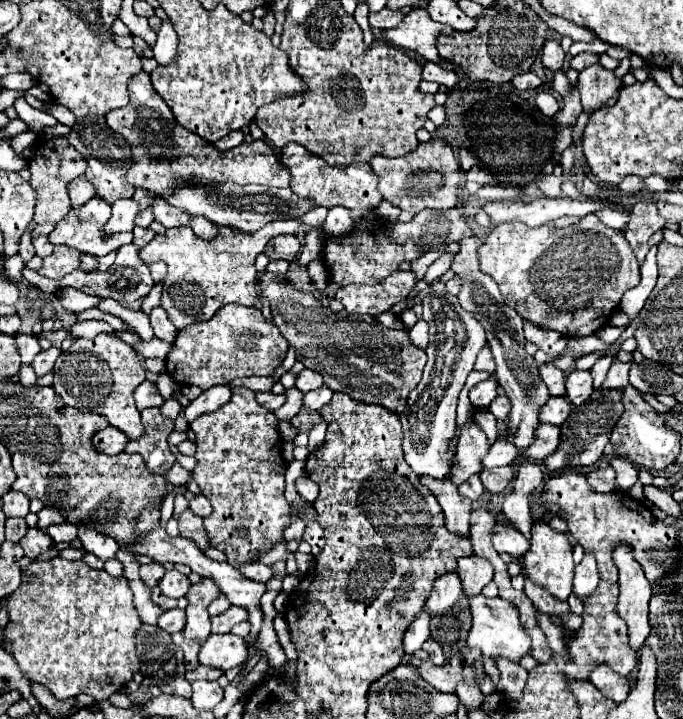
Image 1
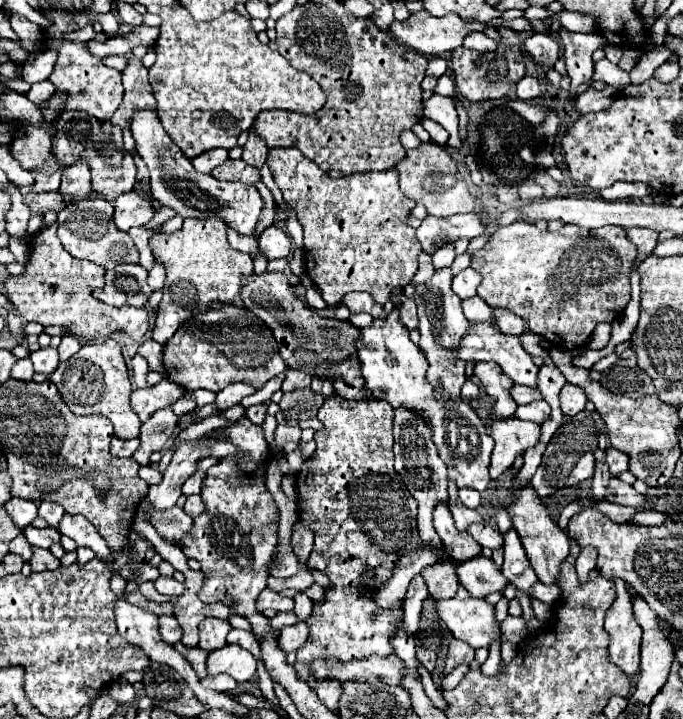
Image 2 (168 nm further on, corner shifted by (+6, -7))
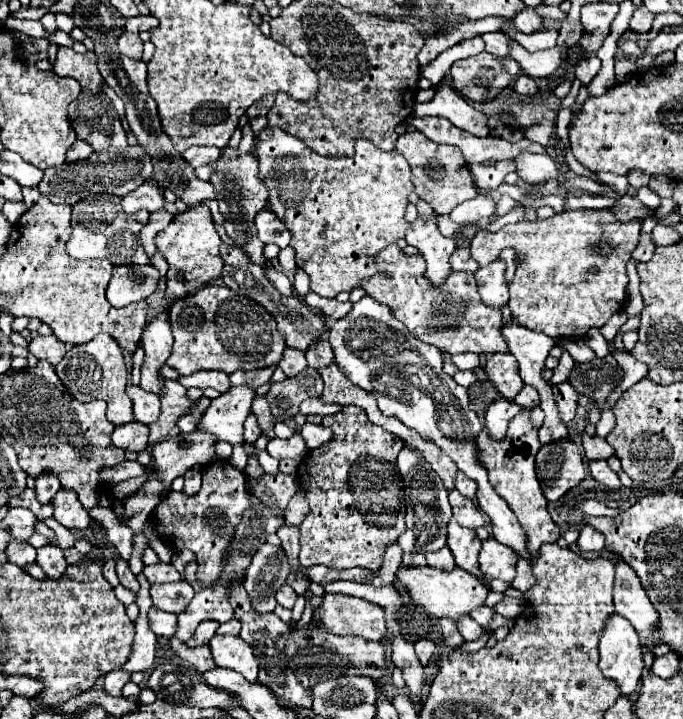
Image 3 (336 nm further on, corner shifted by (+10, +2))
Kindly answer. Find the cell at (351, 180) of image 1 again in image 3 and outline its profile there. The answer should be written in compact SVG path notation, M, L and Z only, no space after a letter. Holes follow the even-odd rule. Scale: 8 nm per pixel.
M264 127L256 137L258 155L258 177L268 187L270 209L284 221L290 231L290 247L296 251L296 267L308 273L310 291L322 297L336 297L340 291L352 291L358 281L372 277L376 271L374 257L386 245L396 243L404 237L408 223L404 219L404 209L408 205L408 195L414 191L410 185L410 165L396 151L382 151L368 139L358 139L360 149L352 157L322 157L298 137L288 135L278 127Z

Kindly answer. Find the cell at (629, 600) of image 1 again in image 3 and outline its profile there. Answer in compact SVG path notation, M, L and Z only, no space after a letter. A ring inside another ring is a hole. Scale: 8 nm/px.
M612 615L600 639L600 669L620 687L620 695L636 693L644 669L638 633L624 617Z

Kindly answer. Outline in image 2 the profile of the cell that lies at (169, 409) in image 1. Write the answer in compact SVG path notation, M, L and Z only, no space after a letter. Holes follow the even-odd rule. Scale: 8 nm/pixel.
M180 398L180 400L178 400L178 402L174 402L170 408L172 408L172 412L174 412L176 416L182 416L182 414L186 414L186 412L192 412L192 410L196 408L196 402L194 402L194 400Z

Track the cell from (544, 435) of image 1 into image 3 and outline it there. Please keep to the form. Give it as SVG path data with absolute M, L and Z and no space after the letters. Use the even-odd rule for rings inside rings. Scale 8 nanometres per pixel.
M498 399L494 401L488 411L486 411L486 427L490 429L490 435L494 439L502 439L506 435L506 429L508 429L508 423L514 415L518 415L522 409L514 403L514 401L508 401L508 399Z

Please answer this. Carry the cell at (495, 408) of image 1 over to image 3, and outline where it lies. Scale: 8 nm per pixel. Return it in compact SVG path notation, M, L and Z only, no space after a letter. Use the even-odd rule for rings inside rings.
M494 353L486 363L486 375L506 399L514 399L524 387L518 373L518 361L510 353Z

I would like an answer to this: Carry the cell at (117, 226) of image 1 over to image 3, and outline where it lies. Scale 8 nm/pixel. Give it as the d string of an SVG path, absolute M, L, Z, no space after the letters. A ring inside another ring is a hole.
M152 183L140 185L136 191L128 193L128 195L122 199L122 209L124 209L126 213L134 213L134 211L138 211L138 209L142 209L142 207L152 213L152 211L160 209L162 205L164 205L164 195L162 195L162 191L160 191L156 185L152 185Z

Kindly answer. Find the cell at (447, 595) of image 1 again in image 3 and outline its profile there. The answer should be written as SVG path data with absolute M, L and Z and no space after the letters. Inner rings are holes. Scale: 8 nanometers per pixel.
M442 547L440 551L434 551L434 553L426 553L426 561L428 561L428 565L442 569L442 571L450 571L450 569L456 567L454 557L452 557L448 547Z

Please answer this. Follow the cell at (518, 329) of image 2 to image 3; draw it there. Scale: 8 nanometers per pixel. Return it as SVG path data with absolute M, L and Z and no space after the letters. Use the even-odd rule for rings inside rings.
M496 259L476 271L478 283L482 283L478 291L482 295L482 301L486 301L486 305L490 307L502 307L504 303L508 303L508 285L504 283L504 271L506 263L502 259Z

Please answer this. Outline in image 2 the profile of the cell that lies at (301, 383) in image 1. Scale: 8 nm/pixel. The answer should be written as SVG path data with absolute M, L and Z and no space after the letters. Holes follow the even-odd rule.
M286 370L286 378L282 382L282 392L292 392L298 388L308 388L312 382L310 374L302 374L300 370Z

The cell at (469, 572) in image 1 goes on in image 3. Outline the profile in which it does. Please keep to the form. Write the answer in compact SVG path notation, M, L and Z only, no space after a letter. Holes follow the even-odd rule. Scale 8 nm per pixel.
M492 537L482 543L478 563L488 581L502 579L506 583L512 583L512 579L516 575L516 569L514 569L516 561L518 561L518 555L514 553L514 549L494 541Z

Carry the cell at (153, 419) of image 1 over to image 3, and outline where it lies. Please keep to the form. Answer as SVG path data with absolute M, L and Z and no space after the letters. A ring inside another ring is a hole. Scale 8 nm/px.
M166 381L166 393L162 393L162 413L158 417L158 421L154 425L150 425L150 443L154 441L162 441L162 437L170 437L172 433L176 433L176 423L182 415L188 415L194 407L194 401L188 399L186 389L178 383L178 381Z

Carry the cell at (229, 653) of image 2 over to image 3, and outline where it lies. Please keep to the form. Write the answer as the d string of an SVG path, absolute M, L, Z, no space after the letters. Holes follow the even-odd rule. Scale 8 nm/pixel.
M214 635L210 641L210 649L218 667L226 667L244 675L246 681L254 683L258 677L258 663L254 651L240 637L230 635Z

